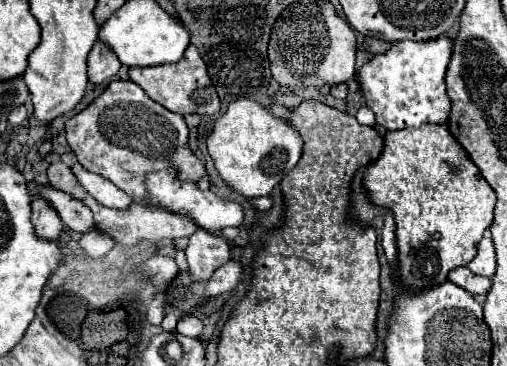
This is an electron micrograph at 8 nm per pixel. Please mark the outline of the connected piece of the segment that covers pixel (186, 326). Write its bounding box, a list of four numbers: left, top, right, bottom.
[177,315,203,337]

